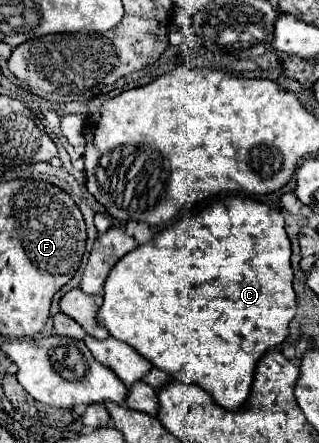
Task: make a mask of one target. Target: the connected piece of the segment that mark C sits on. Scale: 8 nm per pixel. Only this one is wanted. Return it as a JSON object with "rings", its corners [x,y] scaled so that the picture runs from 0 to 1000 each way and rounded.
{"rings":[[[715,442],[665,456],[639,479],[558,497],[495,524],[476,546],[401,569],[332,628],[307,731],[545,858],[621,867],[702,926],[746,926],[784,889],[790,840],[815,804],[903,758],[903,731],[928,704],[915,628],[909,542],[884,483],[790,445]]]}

